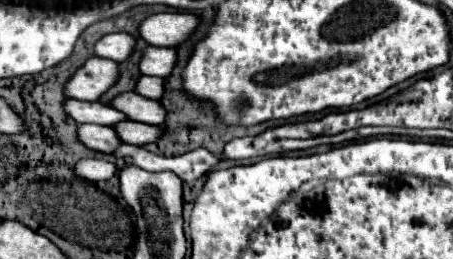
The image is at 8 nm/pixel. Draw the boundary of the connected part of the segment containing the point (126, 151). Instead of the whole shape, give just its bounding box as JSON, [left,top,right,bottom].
[113,145,219,181]

